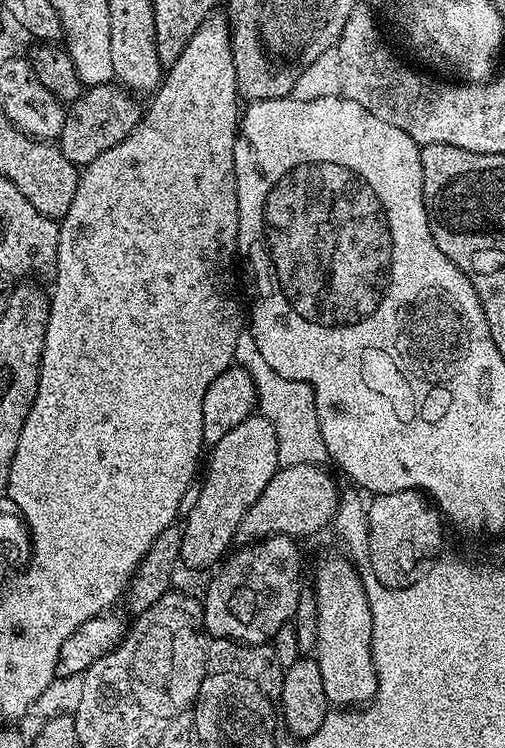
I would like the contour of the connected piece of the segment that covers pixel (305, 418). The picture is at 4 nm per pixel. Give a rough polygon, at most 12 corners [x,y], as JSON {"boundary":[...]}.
{"boundary":[[251,329],[233,363],[278,434],[281,468],[329,463],[314,390],[263,364]]}

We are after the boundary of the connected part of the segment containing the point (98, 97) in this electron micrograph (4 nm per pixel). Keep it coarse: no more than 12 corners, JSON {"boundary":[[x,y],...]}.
{"boundary":[[94,85],[67,105],[60,152],[83,166],[142,115],[127,88]]}

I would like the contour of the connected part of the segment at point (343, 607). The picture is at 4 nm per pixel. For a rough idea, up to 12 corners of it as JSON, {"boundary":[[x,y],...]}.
{"boundary":[[347,555],[316,568],[329,705],[374,699],[370,602]]}

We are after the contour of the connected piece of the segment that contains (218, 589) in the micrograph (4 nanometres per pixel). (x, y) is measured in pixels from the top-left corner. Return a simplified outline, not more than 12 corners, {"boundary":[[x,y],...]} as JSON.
{"boundary":[[291,536],[237,547],[209,582],[203,631],[269,643],[298,610]]}

